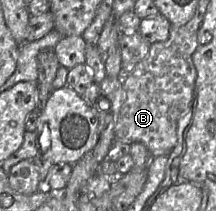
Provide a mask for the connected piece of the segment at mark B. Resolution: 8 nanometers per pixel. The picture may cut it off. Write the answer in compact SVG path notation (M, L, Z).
M172 25L169 38L150 45L148 55L122 81L124 103L115 126L115 141L130 145L139 142L145 145L153 157L168 156L177 143L177 124L186 111L193 96L196 67L193 54L198 46L197 31L189 30L186 25Z

